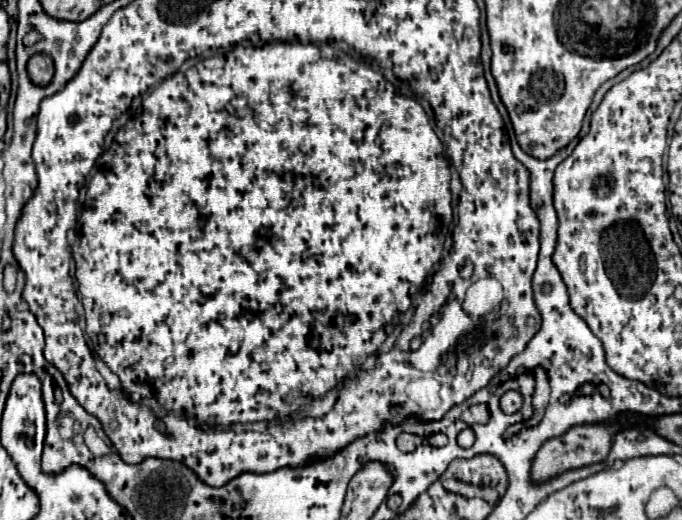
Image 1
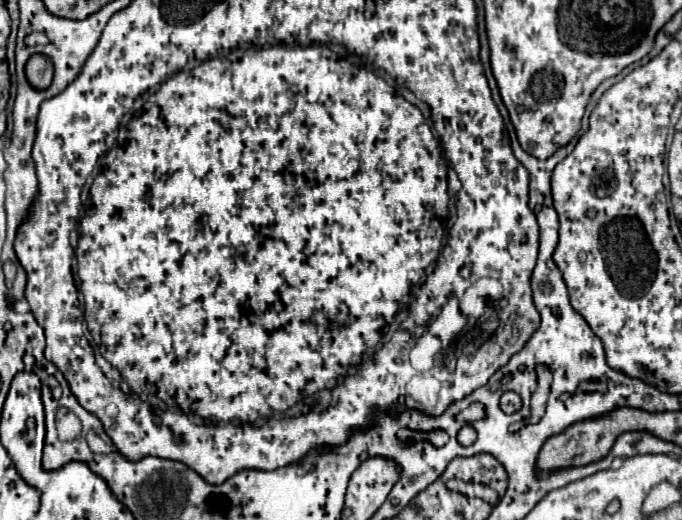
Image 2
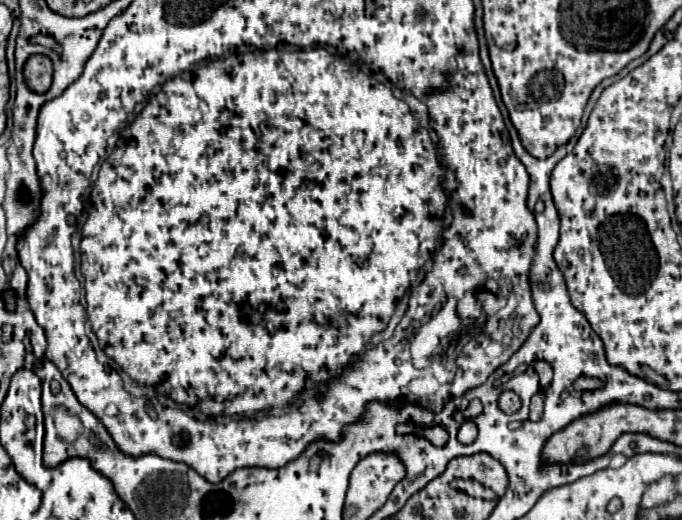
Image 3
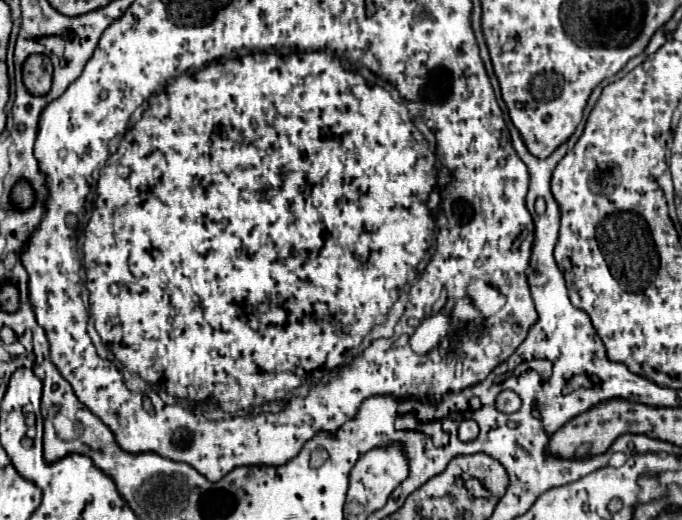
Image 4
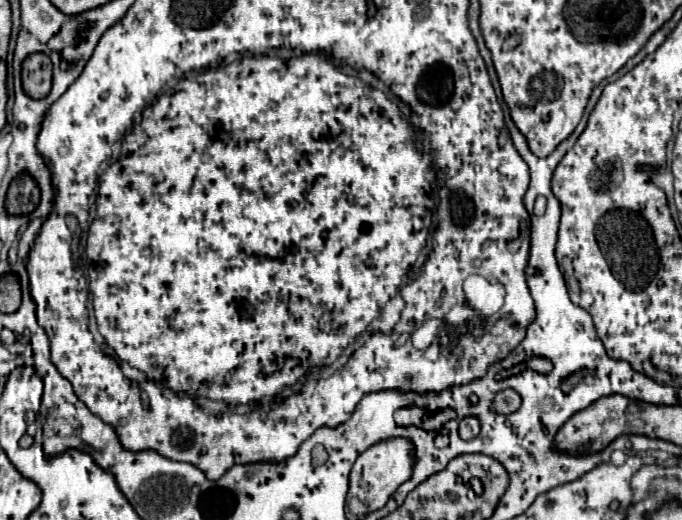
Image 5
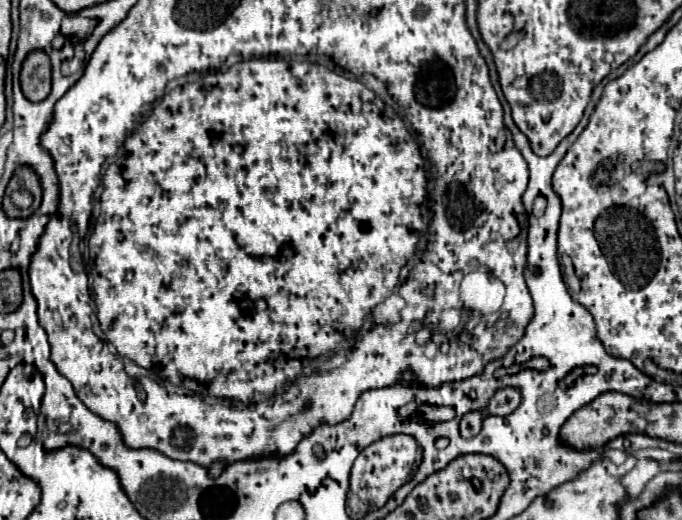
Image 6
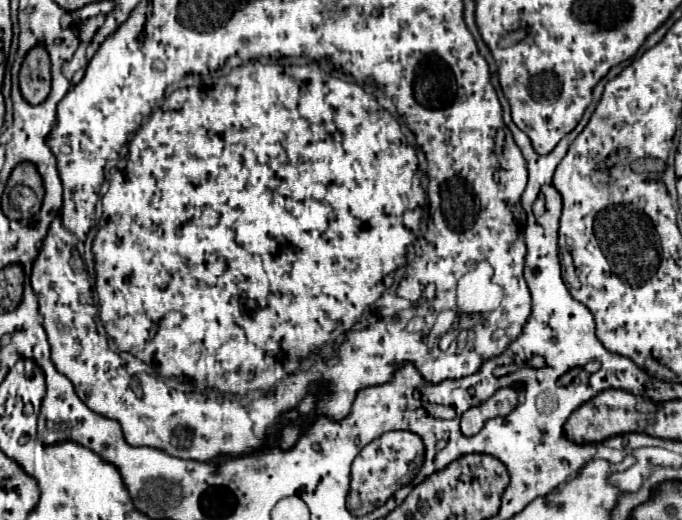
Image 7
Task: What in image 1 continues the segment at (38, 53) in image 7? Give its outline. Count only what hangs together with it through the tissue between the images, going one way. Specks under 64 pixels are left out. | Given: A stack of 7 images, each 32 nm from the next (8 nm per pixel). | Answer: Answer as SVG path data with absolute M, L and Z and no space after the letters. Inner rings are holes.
M36 54L28 60L28 76L34 84L46 86L52 80L54 62L48 54Z

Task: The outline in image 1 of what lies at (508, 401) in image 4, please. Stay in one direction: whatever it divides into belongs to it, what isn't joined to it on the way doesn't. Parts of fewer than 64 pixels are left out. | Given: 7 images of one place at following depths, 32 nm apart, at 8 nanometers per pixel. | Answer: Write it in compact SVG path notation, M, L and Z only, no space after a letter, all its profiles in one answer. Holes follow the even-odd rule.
M510 390L500 398L500 408L502 408L504 414L514 414L522 408L522 402L524 402L522 394L516 392L516 390Z

